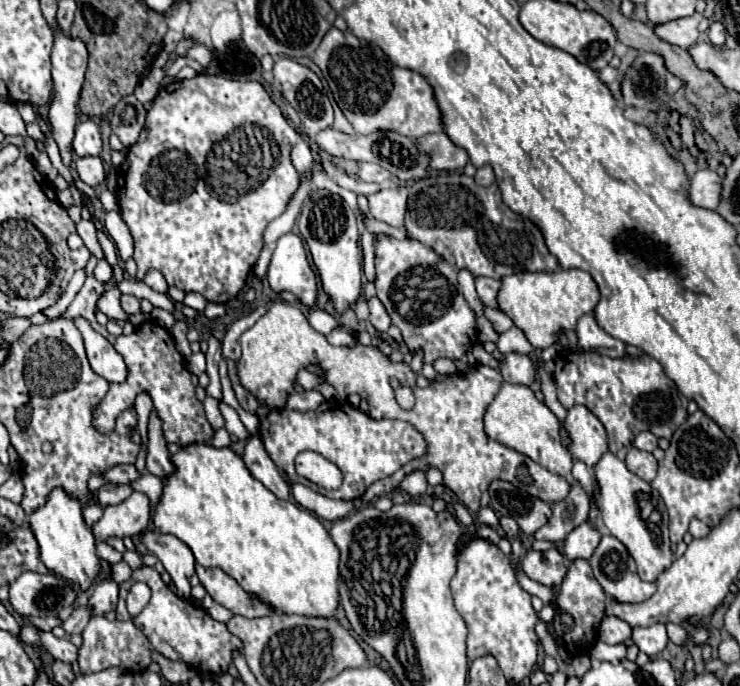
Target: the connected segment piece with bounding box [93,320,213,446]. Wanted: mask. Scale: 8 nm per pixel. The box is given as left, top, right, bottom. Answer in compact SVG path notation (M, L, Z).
M149 320L149 322L143 322L141 326L137 326L133 334L129 334L129 336L121 334L119 338L115 338L113 346L123 356L129 374L123 384L111 384L107 396L97 406L93 424L99 432L105 432L103 426L113 424L117 414L133 408L135 396L145 392L151 396L155 412L163 422L163 436L165 436L167 444L175 442L181 446L187 446L191 442L207 442L213 436L213 428L209 426L209 422L205 418L203 404L195 398L195 386L191 382L191 372L187 370L183 356L177 352L175 340L169 334L169 330L165 330L157 322Z

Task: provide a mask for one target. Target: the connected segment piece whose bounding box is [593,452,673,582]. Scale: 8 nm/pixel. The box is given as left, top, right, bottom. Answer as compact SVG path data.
M611 452L603 454L599 464L593 468L593 474L601 486L599 508L607 530L619 542L625 544L625 548L629 550L629 554L637 564L639 578L645 582L655 582L657 576L673 564L673 552L671 552L671 540L669 540L669 518L661 496L657 494L657 490L651 488L649 482L629 472L625 462L617 460L617 456Z

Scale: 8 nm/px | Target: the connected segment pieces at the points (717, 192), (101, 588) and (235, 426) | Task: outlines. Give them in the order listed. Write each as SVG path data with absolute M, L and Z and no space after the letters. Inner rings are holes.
M697 170L691 176L689 200L693 206L715 210L721 200L721 178L713 170Z
M113 580L97 582L97 586L95 586L95 590L87 602L87 606L93 606L93 616L105 616L107 612L115 610L117 592L119 592L117 582L113 582Z
M219 402L219 410L221 410L223 418L225 418L225 428L227 428L227 432L229 432L229 434L235 434L237 438L245 438L245 436L247 436L247 430L245 430L245 426L243 426L237 410L233 410L233 408L227 406L225 402Z

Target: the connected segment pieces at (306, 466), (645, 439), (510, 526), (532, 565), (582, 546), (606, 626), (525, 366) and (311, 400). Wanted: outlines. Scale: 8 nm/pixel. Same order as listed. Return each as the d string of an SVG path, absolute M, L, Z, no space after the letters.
M301 452L295 460L295 468L299 476L327 490L337 490L343 482L341 470L337 470L337 466L333 466L333 462L329 462L327 458L321 458L321 454L317 452Z
M641 432L641 434L637 434L633 446L639 450L645 450L645 452L653 452L657 448L657 436L653 436L651 432Z
M503 516L503 518L501 518L501 528L503 528L503 532L507 534L507 540L515 540L515 536L519 534L517 522L515 522L513 518L509 518L509 516Z
M551 548L547 552L529 550L525 554L521 566L523 566L523 572L531 580L545 584L545 586L559 586L567 574L565 560L557 548Z
M583 522L581 526L577 526L563 542L563 554L567 564L579 558L589 560L599 540L601 540L601 534L589 522Z
M603 616L601 626L597 630L597 638L607 642L607 644L619 644L625 642L627 638L631 638L631 626L621 620L621 618L613 618L613 616Z
M519 352L505 354L503 364L499 364L499 372L505 382L513 382L513 384L531 386L531 382L535 380L533 360L525 354L519 354Z
M309 390L309 392L295 394L295 400L287 400L285 408L307 412L307 410L315 410L323 400L325 400L325 398L323 398L323 394L321 394L319 390Z

